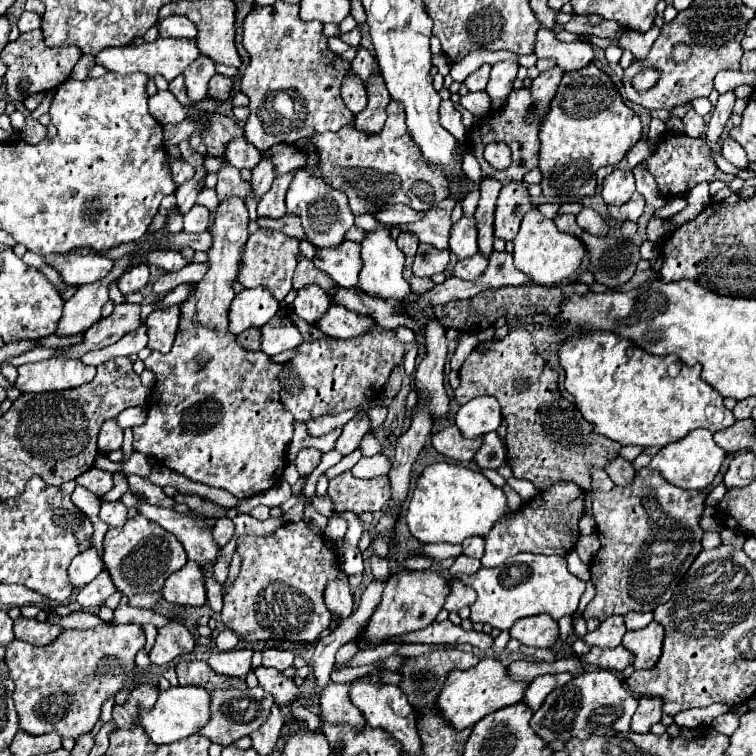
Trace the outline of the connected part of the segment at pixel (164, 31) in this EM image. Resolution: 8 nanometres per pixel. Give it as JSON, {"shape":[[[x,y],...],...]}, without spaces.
{"shape":[[[171,15],[163,21],[159,21],[159,35],[161,37],[187,37],[187,39],[195,39],[197,31],[195,25],[187,19],[187,17],[179,17],[179,15]]]}

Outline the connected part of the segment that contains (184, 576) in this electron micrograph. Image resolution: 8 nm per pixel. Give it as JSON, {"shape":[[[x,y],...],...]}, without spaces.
{"shape":[[[189,561],[183,569],[175,571],[175,575],[171,575],[171,579],[167,579],[163,587],[163,597],[177,605],[191,605],[191,607],[205,605],[207,597],[199,563]]]}

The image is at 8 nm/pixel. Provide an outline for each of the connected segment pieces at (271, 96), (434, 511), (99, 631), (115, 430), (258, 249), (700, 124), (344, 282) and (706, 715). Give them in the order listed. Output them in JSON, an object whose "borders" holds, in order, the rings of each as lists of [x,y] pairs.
{"borders":[[[[277,1],[269,7],[255,5],[255,9],[245,17],[243,45],[251,55],[251,63],[241,77],[241,91],[251,99],[251,115],[245,123],[245,137],[259,151],[267,151],[277,143],[293,143],[299,139],[307,139],[313,133],[337,131],[351,123],[353,113],[347,111],[339,91],[341,81],[351,65],[341,61],[341,57],[327,47],[327,37],[321,35],[321,27],[323,25],[319,21],[307,23],[299,19],[299,5],[289,5],[285,1]]],[[[433,463],[423,469],[423,475],[419,477],[409,509],[407,509],[407,523],[413,537],[417,537],[421,543],[463,543],[463,539],[479,535],[485,537],[499,519],[505,519],[511,509],[507,505],[507,497],[503,489],[495,487],[485,475],[479,471],[473,471],[469,467],[457,465],[457,463]]],[[[97,625],[93,629],[67,629],[49,643],[47,647],[37,647],[27,641],[11,641],[5,651],[5,663],[9,675],[15,683],[13,701],[19,713],[19,725],[31,735],[43,735],[49,731],[59,731],[61,737],[77,739],[93,729],[101,715],[101,705],[115,697],[121,689],[135,683],[135,677],[141,673],[135,665],[135,655],[145,645],[145,633],[141,625]]],[[[115,419],[105,421],[99,433],[99,453],[107,453],[107,451],[119,451],[123,445],[123,431],[117,427]]],[[[259,229],[257,233],[249,235],[243,253],[243,267],[239,271],[239,283],[249,289],[267,287],[277,301],[283,301],[285,295],[291,291],[291,277],[297,265],[297,255],[299,255],[299,241],[295,237],[287,237],[279,231]]],[[[693,107],[685,113],[683,123],[685,123],[685,133],[689,137],[703,137],[705,135],[705,119],[701,115],[697,115]]],[[[345,241],[337,249],[317,249],[315,267],[325,271],[337,285],[355,287],[359,269],[363,267],[361,247],[355,241]]],[[[717,703],[705,708],[694,708],[678,713],[674,717],[674,723],[679,726],[694,728],[700,724],[710,725],[712,721],[728,712],[730,707],[725,704]]]]}

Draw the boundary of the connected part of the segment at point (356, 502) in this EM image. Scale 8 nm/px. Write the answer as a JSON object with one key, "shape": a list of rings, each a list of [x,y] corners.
{"shape":[[[351,471],[341,473],[329,481],[329,495],[335,503],[335,511],[353,511],[363,515],[365,511],[379,511],[389,501],[388,476],[373,479],[353,479]]]}

